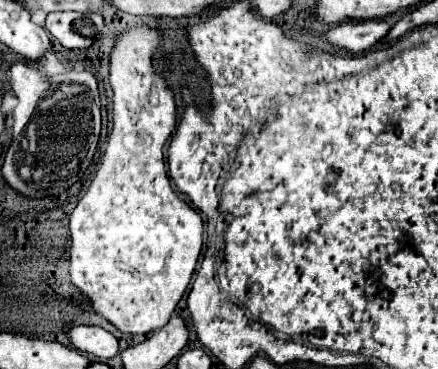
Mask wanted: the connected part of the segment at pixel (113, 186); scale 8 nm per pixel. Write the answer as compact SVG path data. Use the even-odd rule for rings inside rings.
M135 26L117 36L111 52L111 88L113 88L113 130L101 166L70 216L70 278L73 286L85 296L91 310L109 320L125 334L151 334L169 322L189 280L195 272L201 246L203 222L197 210L189 208L175 190L165 172L163 146L177 124L177 106L173 92L153 68L153 52L159 46L159 32Z

